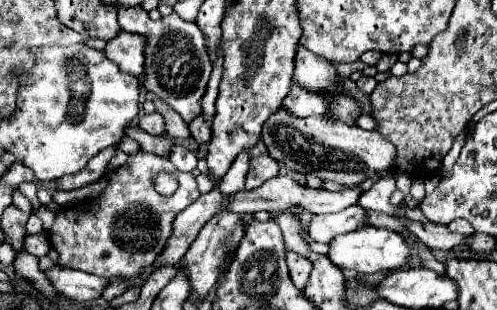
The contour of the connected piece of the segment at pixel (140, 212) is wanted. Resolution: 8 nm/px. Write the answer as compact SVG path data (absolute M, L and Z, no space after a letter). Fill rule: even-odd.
M143 150L129 154L127 162L115 168L107 188L97 198L91 202L63 206L55 214L49 242L59 254L57 266L103 278L137 278L143 266L151 266L151 262L155 262L155 258L161 254L163 246L167 246L175 214L185 210L197 198L199 190L193 174L175 170L167 158L157 154L147 154ZM161 170L175 174L179 180L179 188L171 198L159 196L153 190L151 176Z

